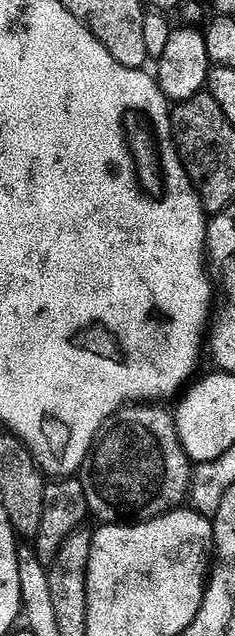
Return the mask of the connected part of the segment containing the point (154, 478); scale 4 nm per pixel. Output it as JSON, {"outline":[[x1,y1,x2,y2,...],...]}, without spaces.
{"outline":[[127,406,96,436,77,479,83,486,87,510,92,517,96,516,103,524,138,524,182,509,191,490,192,471,192,462,184,454,175,433,172,413,166,412,163,406]]}

